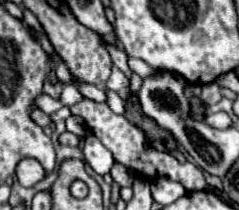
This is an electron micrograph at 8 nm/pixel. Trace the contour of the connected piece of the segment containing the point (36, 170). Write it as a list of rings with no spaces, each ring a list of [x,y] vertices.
[[[23,159],[17,165],[17,179],[23,187],[33,187],[35,183],[39,183],[45,177],[45,169],[41,167],[39,161],[35,159]]]

